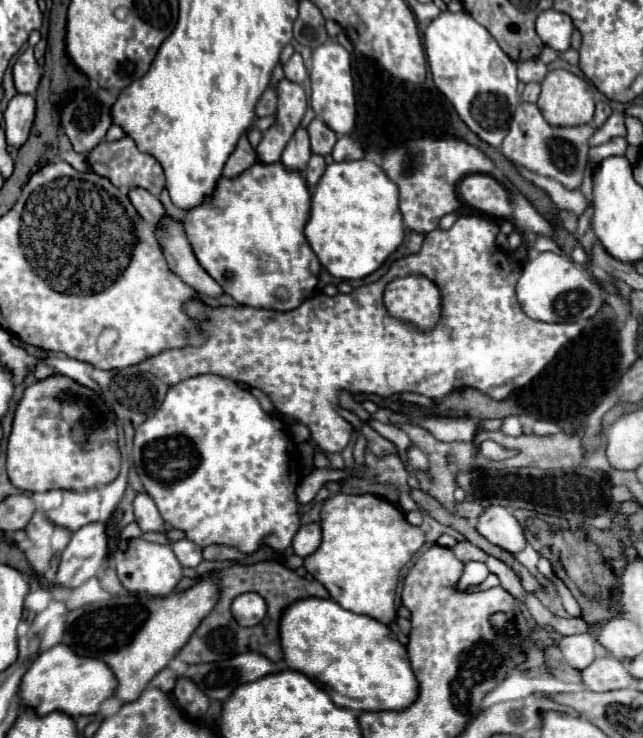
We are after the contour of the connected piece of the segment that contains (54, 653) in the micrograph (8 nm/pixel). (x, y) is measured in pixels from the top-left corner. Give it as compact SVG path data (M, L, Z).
M55 645L37 655L21 681L21 707L33 707L39 715L63 711L67 715L95 715L105 699L115 693L117 677L111 667L95 657L77 655L69 645Z

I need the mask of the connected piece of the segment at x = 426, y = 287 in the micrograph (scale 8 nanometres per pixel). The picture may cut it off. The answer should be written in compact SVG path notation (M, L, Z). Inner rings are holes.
M411 275L395 279L385 289L385 307L397 317L411 325L427 331L437 323L441 309L441 295L433 281L423 275Z

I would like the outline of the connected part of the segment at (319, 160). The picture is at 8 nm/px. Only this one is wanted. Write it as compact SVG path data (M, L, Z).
M311 155L311 161L309 161L307 169L305 169L305 181L307 181L307 187L309 187L311 191L315 189L317 181L319 181L321 175L323 175L323 171L325 171L325 159L323 159L321 155Z

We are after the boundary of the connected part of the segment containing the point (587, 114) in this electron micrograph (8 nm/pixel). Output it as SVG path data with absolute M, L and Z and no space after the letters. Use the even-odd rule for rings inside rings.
M555 69L547 73L547 77L541 83L541 97L537 101L537 107L541 109L545 121L553 127L573 127L573 125L587 125L593 121L595 113L595 99L593 99L593 89L589 81L565 71L565 69Z

